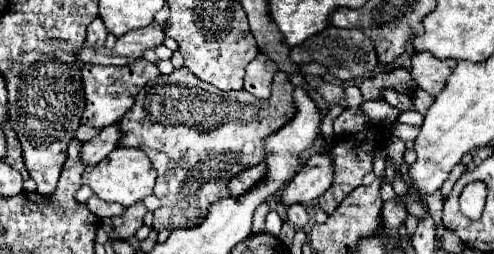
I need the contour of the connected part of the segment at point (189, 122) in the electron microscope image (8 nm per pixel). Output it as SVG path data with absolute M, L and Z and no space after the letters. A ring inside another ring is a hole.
M186 67L174 69L170 75L158 75L156 79L148 81L136 95L134 105L118 121L118 127L122 131L118 145L142 149L158 171L154 195L162 201L162 207L154 211L152 227L158 231L194 227L198 225L198 221L202 221L202 217L206 217L208 205L230 195L226 189L226 177L234 177L234 173L240 173L240 169L260 163L264 157L264 137L278 131L278 127L282 127L284 121L290 121L290 115L294 115L292 89L294 87L288 85L288 75L282 71L278 71L278 75L274 77L272 95L266 101L254 97L244 89L222 93L214 85L194 77Z

